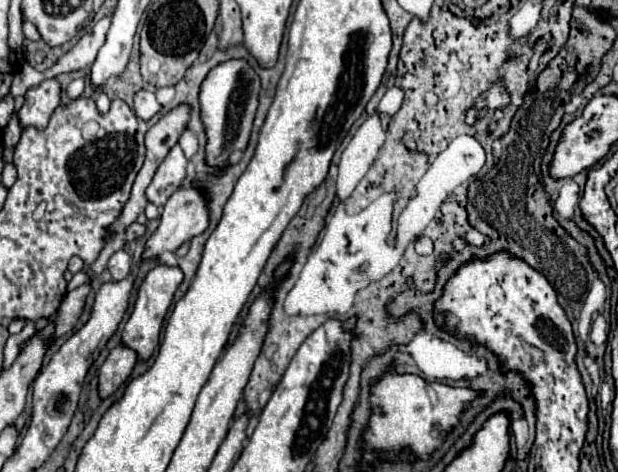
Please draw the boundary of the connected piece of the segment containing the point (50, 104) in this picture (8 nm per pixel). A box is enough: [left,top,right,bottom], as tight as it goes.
[16,80,62,130]

